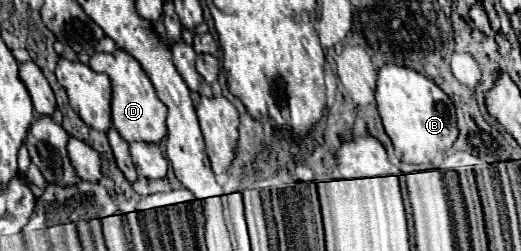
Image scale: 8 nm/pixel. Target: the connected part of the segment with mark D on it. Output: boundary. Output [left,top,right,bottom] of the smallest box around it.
[90,49,166,143]

